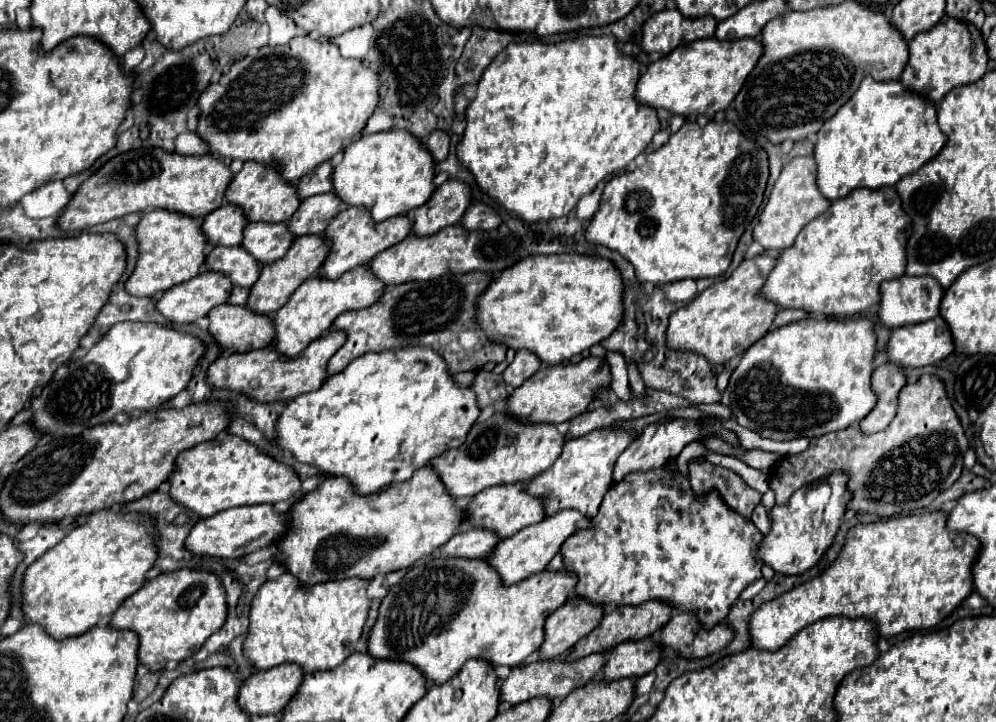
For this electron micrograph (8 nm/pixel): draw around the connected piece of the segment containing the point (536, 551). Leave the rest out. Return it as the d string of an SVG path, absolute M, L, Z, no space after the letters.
M564 509L564 511L560 511L560 513L552 515L552 517L542 519L536 525L520 529L516 535L512 535L512 537L504 539L502 543L498 543L490 563L500 573L500 577L504 579L506 585L518 583L518 581L522 581L522 579L526 579L526 577L530 577L534 573L544 571L546 565L550 563L550 559L560 551L562 543L570 535L574 535L578 529L590 529L590 527L592 527L592 521L588 517L582 517L580 511Z

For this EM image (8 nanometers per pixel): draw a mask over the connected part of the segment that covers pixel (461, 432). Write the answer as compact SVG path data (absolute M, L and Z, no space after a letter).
M402 347L402 349L388 349L388 351L380 351L380 353L366 353L364 357L358 357L356 361L352 361L352 365L348 365L348 369L344 369L344 373L336 375L336 377L328 377L328 381L316 389L316 391L310 391L310 393L304 393L296 399L292 399L288 403L288 407L280 413L280 419L276 423L276 433L278 433L278 445L290 453L294 453L294 457L302 463L310 463L318 469L322 469L326 475L344 475L348 477L356 491L362 493L362 495L368 495L368 493L374 493L374 491L380 491L392 483L398 483L398 481L408 481L412 477L412 473L424 465L428 465L430 459L438 457L440 453L444 453L446 449L452 449L452 447L460 447L470 431L470 427L474 425L474 421L478 419L480 415L480 407L476 403L476 393L472 391L472 387L460 387L452 375L448 373L448 367L446 367L446 361L430 347Z

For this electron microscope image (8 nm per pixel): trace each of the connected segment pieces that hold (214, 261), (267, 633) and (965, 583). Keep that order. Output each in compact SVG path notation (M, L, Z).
M214 247L208 257L206 265L212 271L220 271L232 279L234 285L252 287L260 277L260 263L246 253L246 249L236 247Z
M292 573L280 575L276 581L266 581L256 601L252 601L250 613L250 629L244 643L244 653L256 669L270 669L282 663L298 663L306 673L334 669L356 649L356 641L362 635L362 627L368 619L368 609L372 599L366 595L370 581L368 579L344 579L344 581L328 581L318 585L304 585Z
M932 511L924 515L894 517L852 527L846 535L846 545L840 551L838 559L822 575L794 587L792 591L786 591L784 595L764 603L760 609L754 611L750 619L752 647L776 651L806 625L834 615L844 615L850 619L874 619L880 627L882 639L910 629L930 629L938 625L974 591L972 567L980 551L980 541L974 535L950 531L946 527L946 519L948 515L944 511Z

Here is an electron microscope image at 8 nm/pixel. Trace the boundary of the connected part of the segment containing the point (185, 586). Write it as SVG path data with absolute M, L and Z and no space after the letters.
M182 567L150 579L142 589L130 595L114 613L110 627L136 631L140 637L140 663L152 667L152 671L162 671L168 661L192 657L200 645L226 623L226 615L226 589L220 577L206 569Z

